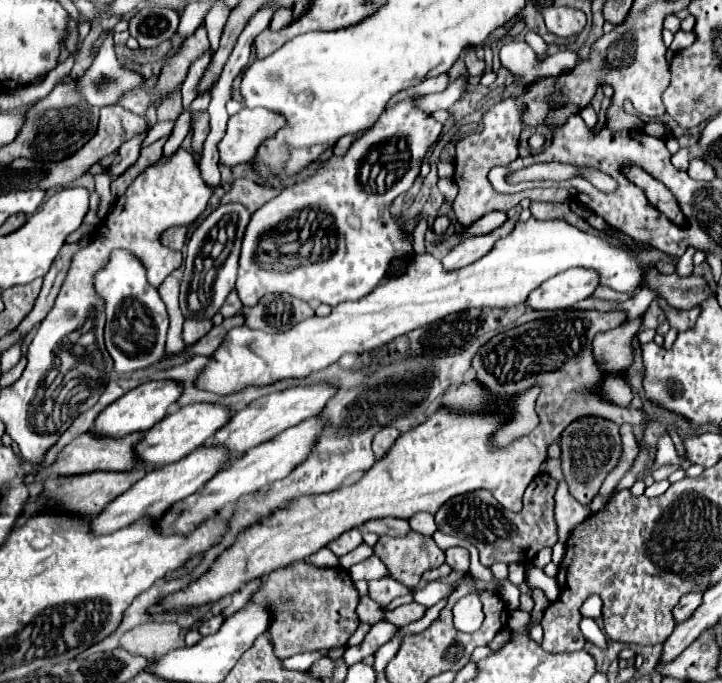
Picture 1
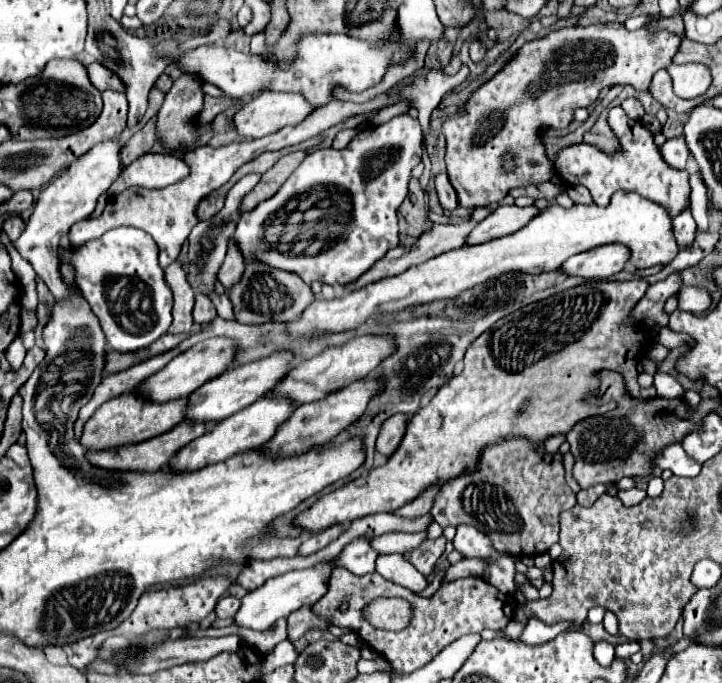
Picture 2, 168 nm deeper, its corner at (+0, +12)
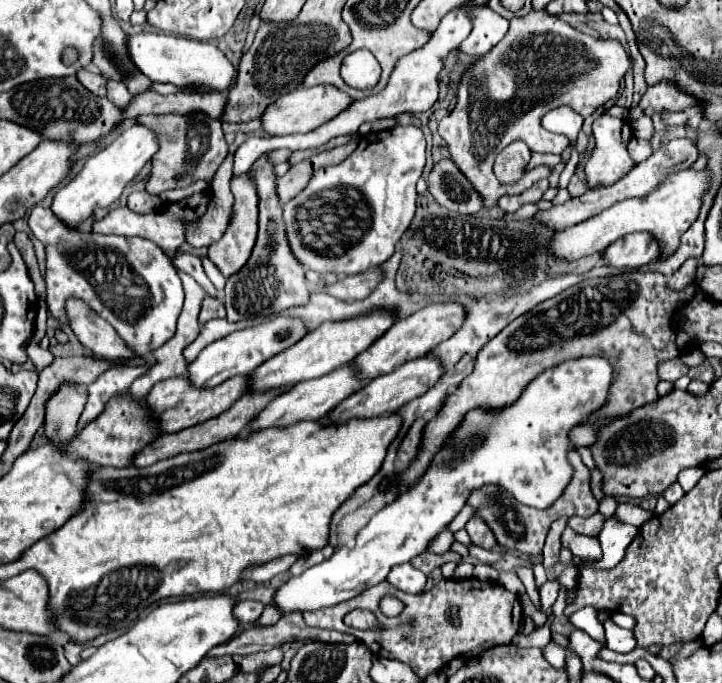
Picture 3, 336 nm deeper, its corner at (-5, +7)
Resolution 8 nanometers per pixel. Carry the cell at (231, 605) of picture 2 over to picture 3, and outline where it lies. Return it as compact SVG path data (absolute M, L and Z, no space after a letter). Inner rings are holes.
M237 601L235 603L235 617L241 623L253 623L261 615L263 607L265 605L259 601Z

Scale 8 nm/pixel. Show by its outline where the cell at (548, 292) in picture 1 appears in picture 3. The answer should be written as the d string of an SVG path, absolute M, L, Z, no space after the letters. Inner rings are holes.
M631 233L615 241L615 245L609 245L603 251L601 261L607 267L639 269L657 257L659 257L659 245L649 233Z

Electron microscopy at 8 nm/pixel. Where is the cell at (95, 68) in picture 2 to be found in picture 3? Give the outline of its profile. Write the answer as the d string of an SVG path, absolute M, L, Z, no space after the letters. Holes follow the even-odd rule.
M81 69L81 71L77 71L77 77L79 77L79 81L81 81L81 85L83 87L87 87L91 93L95 93L95 95L99 95L99 97L105 97L105 87L107 87L107 77L105 75L101 75L101 73L91 73L91 71L87 71L87 69Z

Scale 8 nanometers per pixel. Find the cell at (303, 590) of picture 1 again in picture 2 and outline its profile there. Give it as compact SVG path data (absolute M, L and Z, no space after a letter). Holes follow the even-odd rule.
M300 608L298 612L288 616L288 640L290 642L304 636L304 632L308 632L310 628L326 630L328 624L326 624L326 620L318 620L318 616L314 616L310 612L310 608Z

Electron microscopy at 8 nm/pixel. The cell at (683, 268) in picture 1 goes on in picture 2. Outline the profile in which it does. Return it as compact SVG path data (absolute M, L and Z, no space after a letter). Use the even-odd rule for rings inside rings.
M684 208L674 218L674 236L676 236L676 240L678 240L680 246L688 246L688 244L692 244L694 232L696 232L696 222L694 222L690 208Z

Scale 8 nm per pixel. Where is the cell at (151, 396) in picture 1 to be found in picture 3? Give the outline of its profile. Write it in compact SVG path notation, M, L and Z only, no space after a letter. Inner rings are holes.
M275 317L273 321L261 323L259 327L249 327L243 331L235 331L223 339L217 339L209 347L205 347L195 361L187 365L187 379L191 385L199 385L199 389L215 387L229 377L235 375L249 375L255 367L259 367L263 361L271 359L273 355L281 353L283 349L291 347L295 341L299 341L305 335L305 327L299 319L289 317Z

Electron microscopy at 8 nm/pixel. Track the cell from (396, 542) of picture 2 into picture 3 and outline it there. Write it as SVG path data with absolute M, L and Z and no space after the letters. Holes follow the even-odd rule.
M443 531L443 533L439 533L439 537L435 537L435 541L431 541L431 549L427 549L427 551L445 553L445 551L449 551L451 543L453 543L453 533Z

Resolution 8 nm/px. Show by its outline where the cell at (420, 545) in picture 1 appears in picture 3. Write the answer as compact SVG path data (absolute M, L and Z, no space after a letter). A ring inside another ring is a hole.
M447 551L443 555L433 555L433 553L421 553L419 557L413 557L411 563L413 567L417 567L419 571L423 571L425 575L429 575L433 569L439 569L443 563L449 563L449 561L459 561L461 555L453 553L453 551Z

